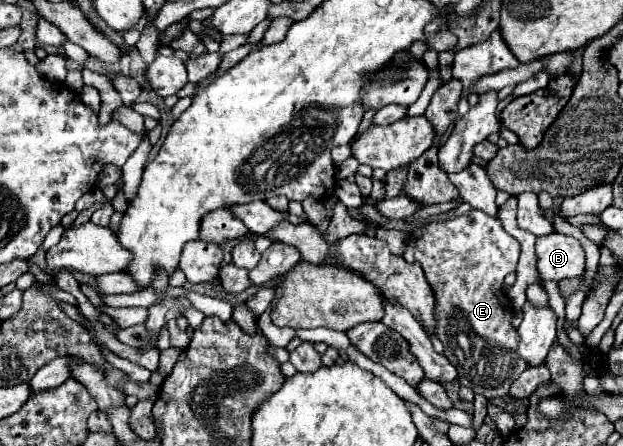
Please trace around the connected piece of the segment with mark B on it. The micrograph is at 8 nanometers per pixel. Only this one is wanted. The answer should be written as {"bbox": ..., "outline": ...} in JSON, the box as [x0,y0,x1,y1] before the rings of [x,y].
{"bbox":[536,231,586,281],"outline":[[[556,231],[536,239],[536,259],[544,281],[582,277],[586,269],[586,253],[580,241]]]}

